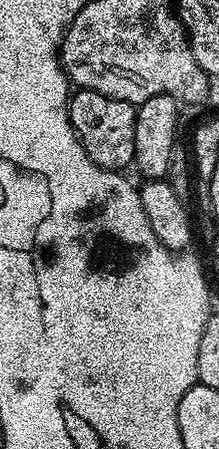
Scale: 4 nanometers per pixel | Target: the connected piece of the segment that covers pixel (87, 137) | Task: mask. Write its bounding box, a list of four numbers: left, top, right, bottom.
[68,88,137,172]

